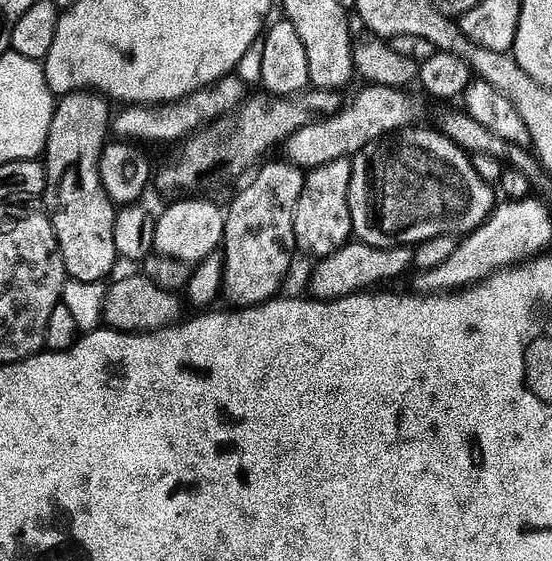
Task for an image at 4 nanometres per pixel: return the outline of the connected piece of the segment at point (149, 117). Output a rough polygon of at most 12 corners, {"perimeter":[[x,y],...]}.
{"perimeter":[[238,75],[171,104],[124,107],[129,142],[182,142],[245,103]]}

